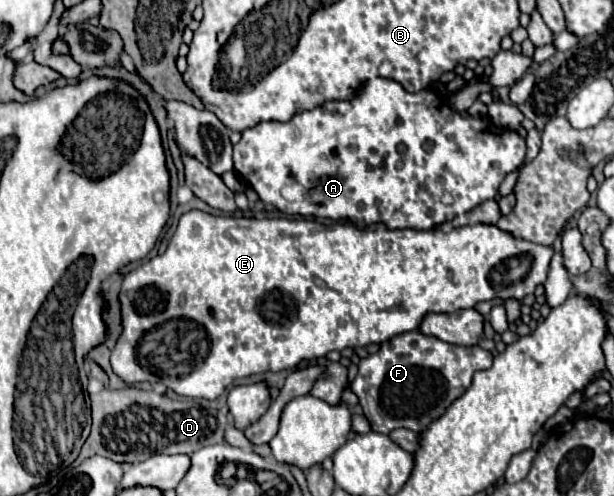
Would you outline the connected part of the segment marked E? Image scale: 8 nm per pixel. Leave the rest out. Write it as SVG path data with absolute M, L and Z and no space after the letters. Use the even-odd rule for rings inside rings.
M189 210L179 218L177 230L169 240L169 246L163 254L151 258L147 264L131 270L121 286L119 304L121 304L121 324L123 332L117 338L117 344L111 352L111 366L117 376L121 376L127 384L139 382L155 382L163 380L163 384L175 390L181 396L189 398L219 398L231 380L243 378L257 372L277 372L277 370L293 370L301 360L323 358L331 350L357 348L367 344L381 344L397 334L417 330L423 316L429 312L455 312L459 308L473 308L483 300L523 300L527 294L533 294L539 284L545 282L549 272L549 262L553 258L553 246L533 244L529 240L517 238L511 232L499 230L495 224L467 224L461 228L451 228L445 232L441 226L431 230L389 230L385 224L369 224L365 228L357 228L353 222L335 222L329 226L319 226L317 220L289 220L289 218L235 218L235 216L211 216L203 210Z

